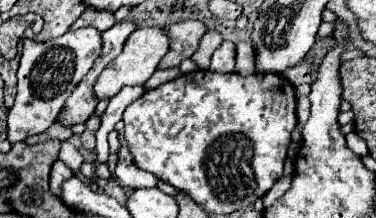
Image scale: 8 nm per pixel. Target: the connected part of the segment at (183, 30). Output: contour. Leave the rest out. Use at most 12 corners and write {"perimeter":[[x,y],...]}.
{"perimeter":[[197,21],[167,25],[171,47],[159,69],[191,59],[207,27]]}

